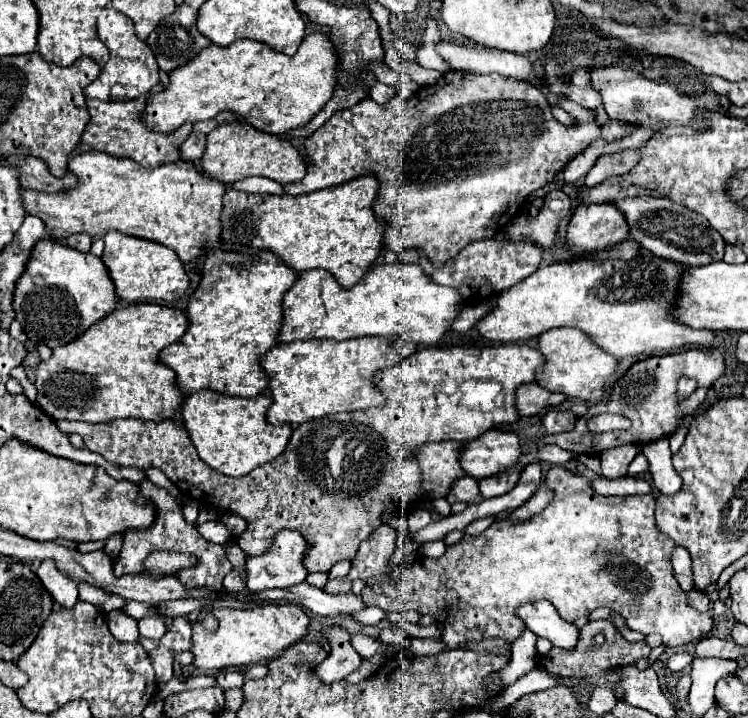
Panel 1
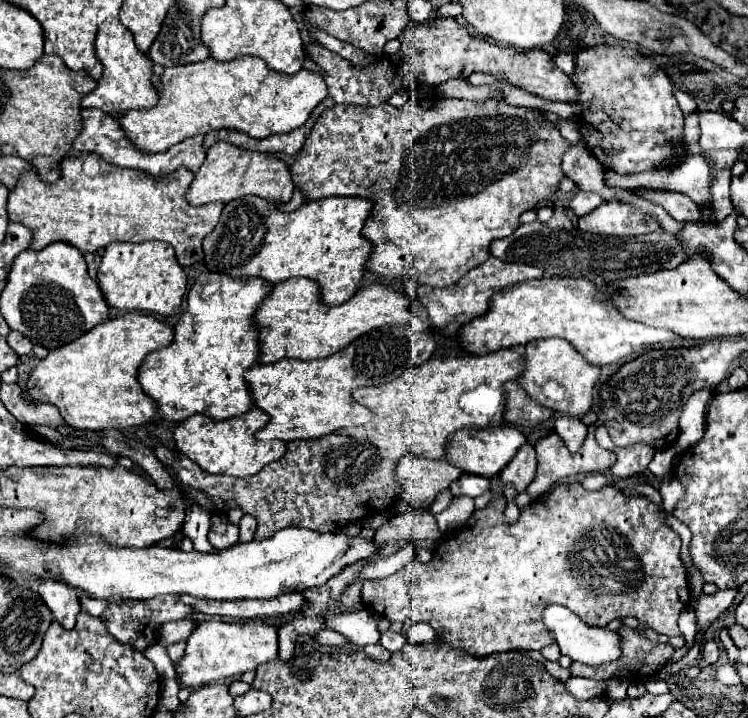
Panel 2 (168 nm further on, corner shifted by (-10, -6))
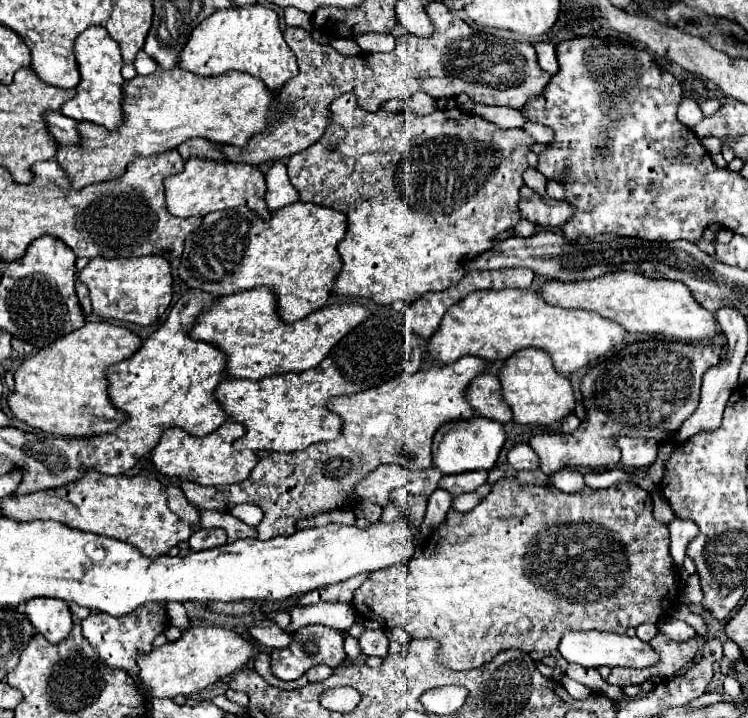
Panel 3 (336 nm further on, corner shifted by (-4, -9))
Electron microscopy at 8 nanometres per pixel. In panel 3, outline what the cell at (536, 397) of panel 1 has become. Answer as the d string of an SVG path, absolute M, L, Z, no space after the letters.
M484 373L476 377L470 387L466 399L474 407L478 417L486 417L492 421L498 421L502 425L512 421L512 409L502 397L502 385L500 379L492 373Z

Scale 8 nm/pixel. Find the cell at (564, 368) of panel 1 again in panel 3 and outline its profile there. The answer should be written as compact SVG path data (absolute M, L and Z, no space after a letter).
M520 349L508 357L500 371L500 383L504 389L504 401L516 417L514 421L522 425L550 425L552 421L560 421L570 415L576 407L576 395L570 379L560 375L560 371L552 367L548 353L540 349Z

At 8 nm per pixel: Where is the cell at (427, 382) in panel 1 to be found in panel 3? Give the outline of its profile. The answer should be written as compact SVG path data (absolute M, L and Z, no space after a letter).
M468 355L452 365L424 369L414 375L398 375L378 387L334 397L328 409L344 419L342 435L334 441L316 443L292 453L260 451L258 465L242 483L200 487L200 483L180 481L180 489L200 509L226 511L226 505L258 505L264 511L264 519L258 525L258 539L262 541L278 535L294 535L300 519L356 503L354 485L378 465L400 463L406 469L430 467L430 445L438 427L448 421L474 417L472 405L466 401L466 389L476 375L486 373L488 365L486 359Z

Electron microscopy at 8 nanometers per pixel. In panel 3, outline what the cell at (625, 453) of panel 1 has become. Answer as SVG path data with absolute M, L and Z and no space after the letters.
M614 437L614 443L620 445L622 465L626 469L646 469L656 461L658 443L652 439L630 439L630 437Z

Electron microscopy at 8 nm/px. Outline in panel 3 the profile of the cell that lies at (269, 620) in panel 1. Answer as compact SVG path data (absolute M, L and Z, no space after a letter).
M190 627L174 643L164 643L160 649L150 651L148 655L138 657L140 681L148 689L150 697L168 697L200 693L208 685L224 679L240 667L246 667L254 659L254 641L232 629L224 627Z

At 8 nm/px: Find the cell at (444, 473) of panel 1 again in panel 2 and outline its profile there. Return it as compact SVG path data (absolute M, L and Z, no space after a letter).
M406 454L396 466L396 480L402 488L400 500L414 508L430 508L436 494L450 488L462 470L454 468L446 460L428 460L414 454Z

